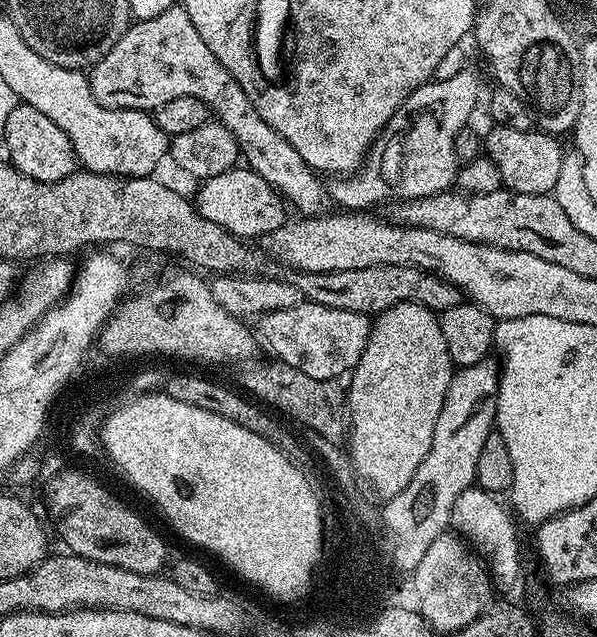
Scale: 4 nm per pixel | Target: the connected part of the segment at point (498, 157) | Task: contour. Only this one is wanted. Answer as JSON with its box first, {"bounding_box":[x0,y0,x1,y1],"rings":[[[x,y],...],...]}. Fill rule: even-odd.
{"bounding_box":[483,126,565,195],"rings":[[[494,126],[493,132],[483,139],[484,154],[501,171],[501,182],[515,193],[548,195],[556,192],[559,169],[565,160],[565,151],[554,136],[540,130],[520,131],[510,127]]]}

